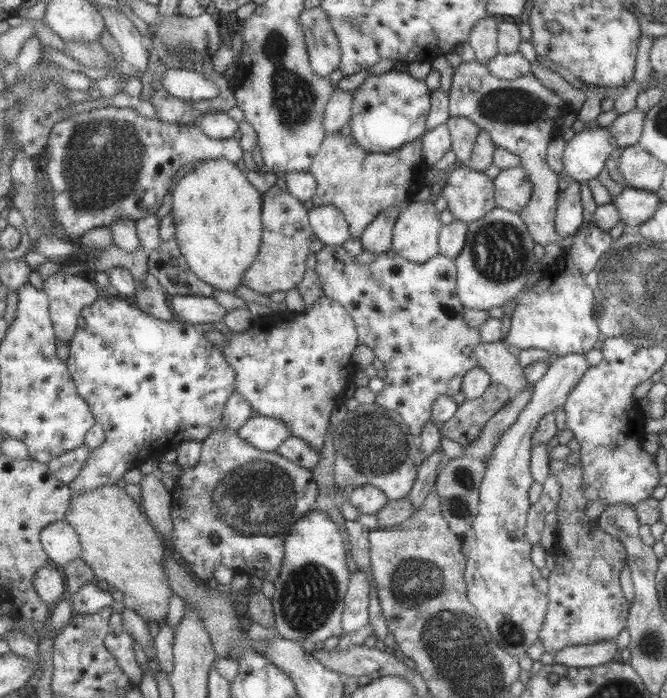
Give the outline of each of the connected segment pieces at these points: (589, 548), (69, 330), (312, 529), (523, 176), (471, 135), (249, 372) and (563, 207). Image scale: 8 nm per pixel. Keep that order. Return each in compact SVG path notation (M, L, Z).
M549 458L548 472L559 483L554 524L557 536L548 550L554 558L555 566L549 572L545 572L548 582L548 604L538 640L543 644L544 652L554 656L565 647L614 641L626 626L628 604L619 587L619 572L626 562L626 550L619 540L597 525L596 520L590 520L589 516L586 516L588 498L583 494L584 474L580 463L569 465L565 460Z
M61 270L44 280L41 288L49 296L56 336L59 341L71 342L78 331L83 309L99 298L99 288Z
M313 509L294 524L286 538L286 560L282 575L276 580L272 601L276 631L299 643L304 640L324 642L344 635L343 614L352 573L347 566L345 538L339 524L323 510Z
M521 166L500 170L493 182L494 207L519 215L531 197L531 182L527 172Z
M449 116L445 124L451 130L452 151L456 154L457 164L466 164L481 130L465 117Z
M324 296L306 312L272 313L261 318L249 330L225 335L228 343L223 348L224 355L237 371L235 392L242 394L259 415L290 424L295 436L321 450L327 440L327 428L330 428L333 412L347 398L347 390L352 386L357 371L353 352L361 342L352 314L338 300Z
M569 182L557 196L554 227L561 239L573 235L582 224L579 183Z

